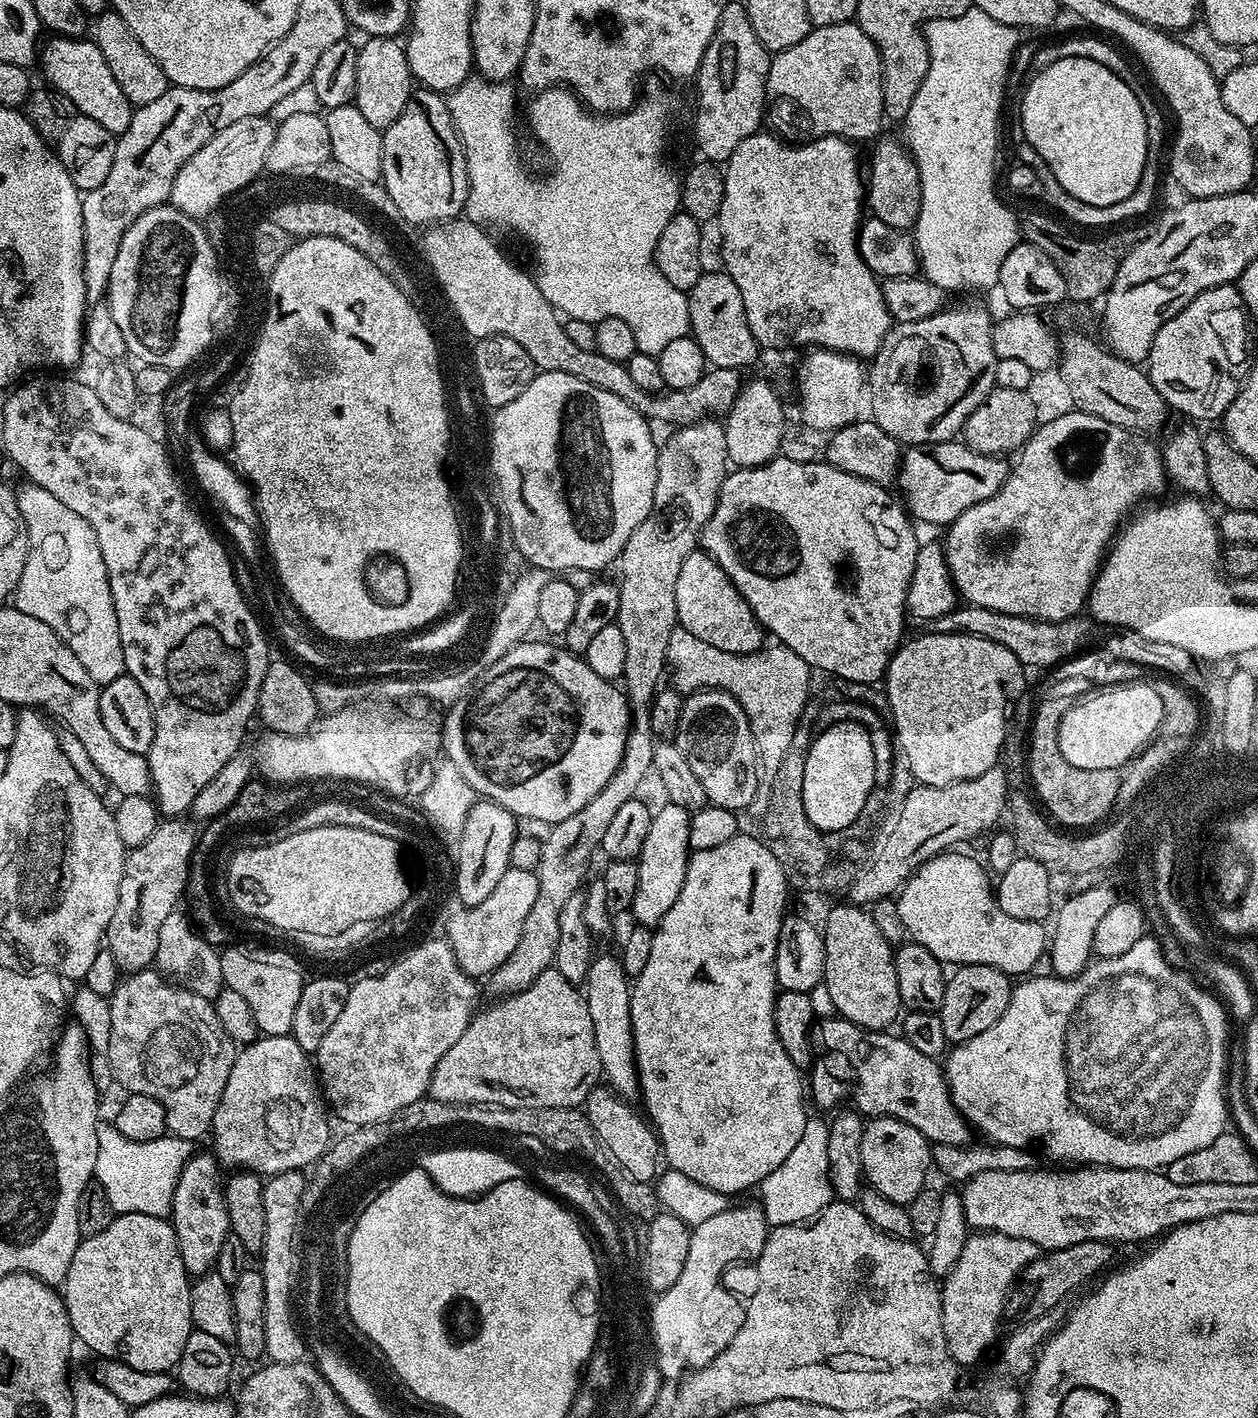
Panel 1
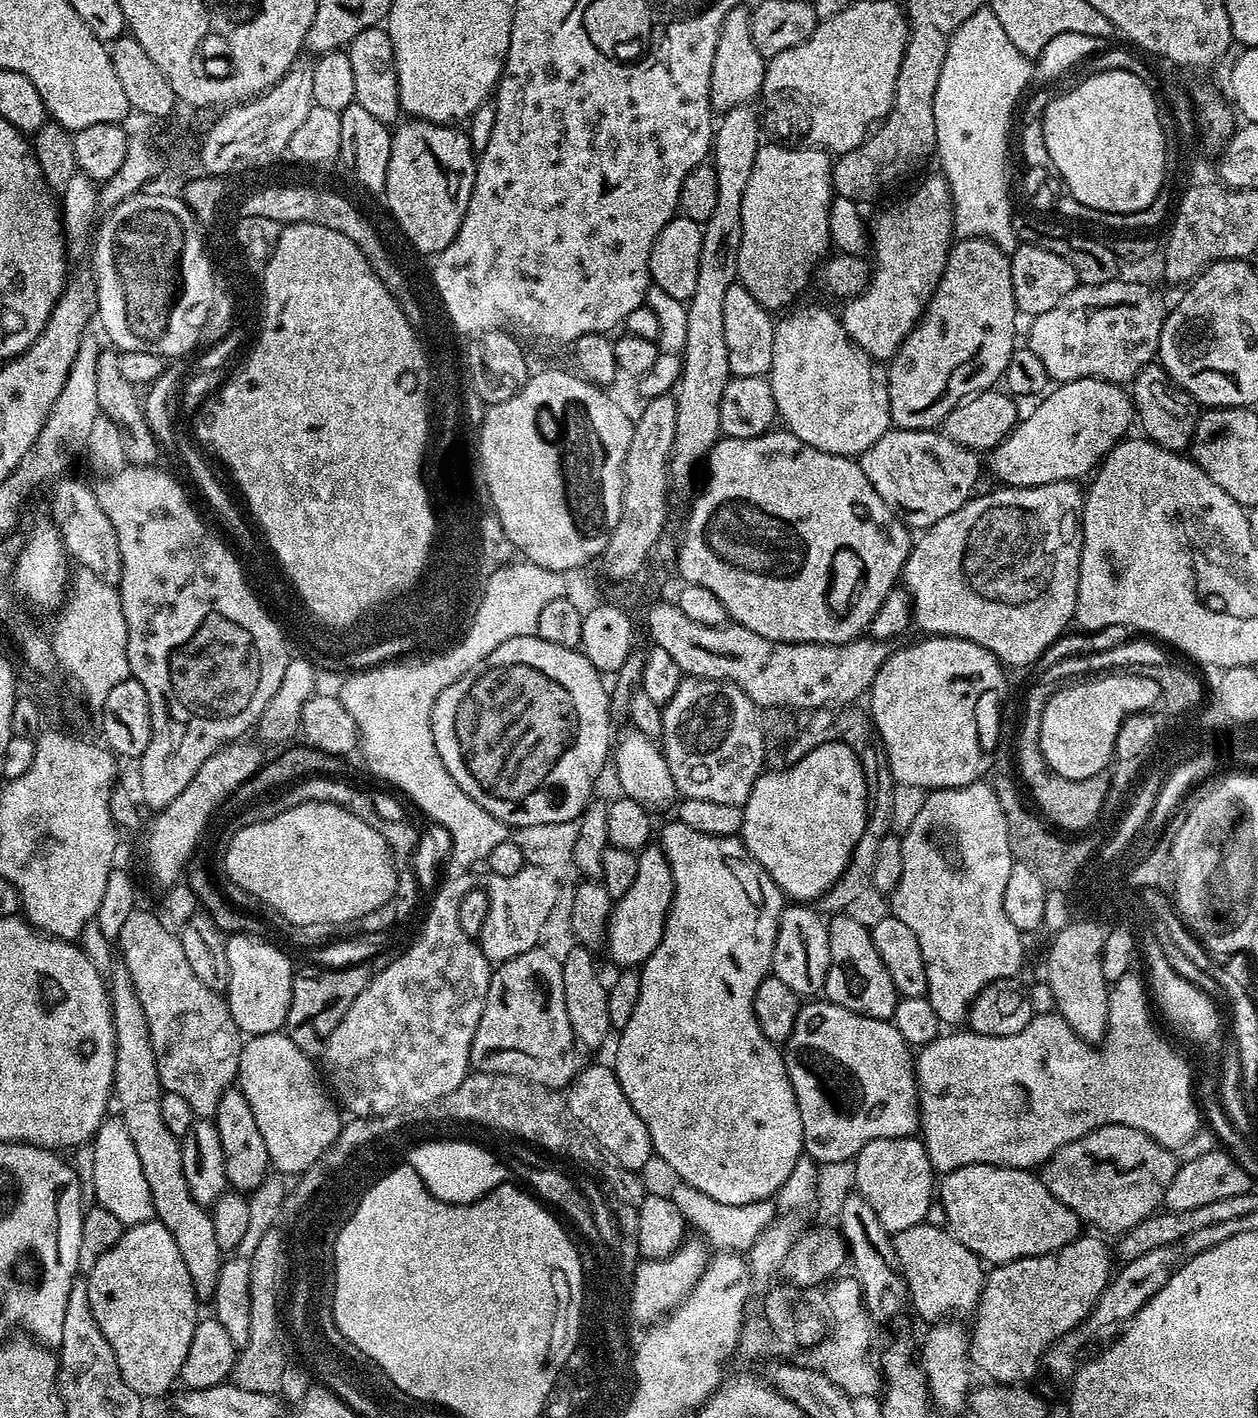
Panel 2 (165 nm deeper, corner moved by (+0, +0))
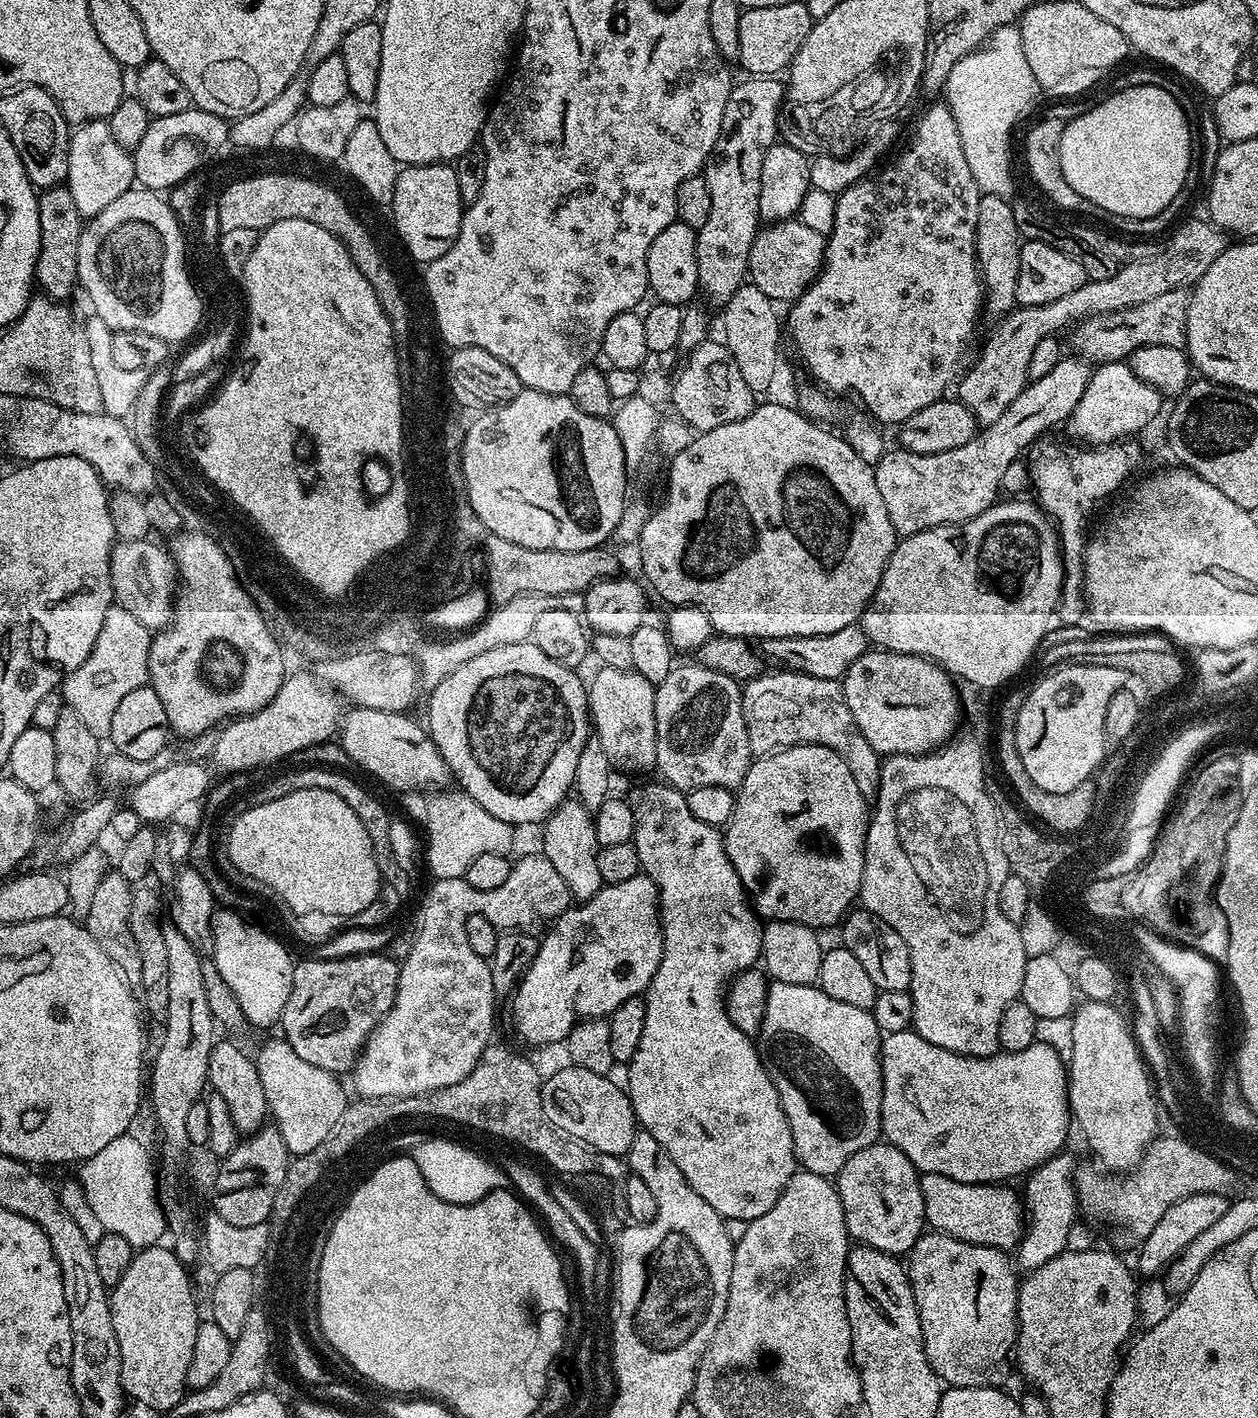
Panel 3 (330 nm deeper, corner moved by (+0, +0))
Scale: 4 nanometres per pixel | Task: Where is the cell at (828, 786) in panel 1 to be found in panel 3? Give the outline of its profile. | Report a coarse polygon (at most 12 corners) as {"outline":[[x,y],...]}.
{"outline":[[803,744],[753,759],[724,849],[765,921],[839,925],[869,805]]}

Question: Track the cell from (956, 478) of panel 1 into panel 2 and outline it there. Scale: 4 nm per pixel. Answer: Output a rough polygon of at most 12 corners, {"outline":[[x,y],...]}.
{"outline":[[1057,383],[987,457],[1008,488],[1087,477],[1134,424],[1131,395]]}

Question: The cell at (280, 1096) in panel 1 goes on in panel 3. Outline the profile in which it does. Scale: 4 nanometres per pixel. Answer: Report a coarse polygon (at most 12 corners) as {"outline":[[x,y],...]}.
{"outline":[[283,1038],[254,1059],[275,1128],[297,1158],[350,1103],[337,1073]]}

